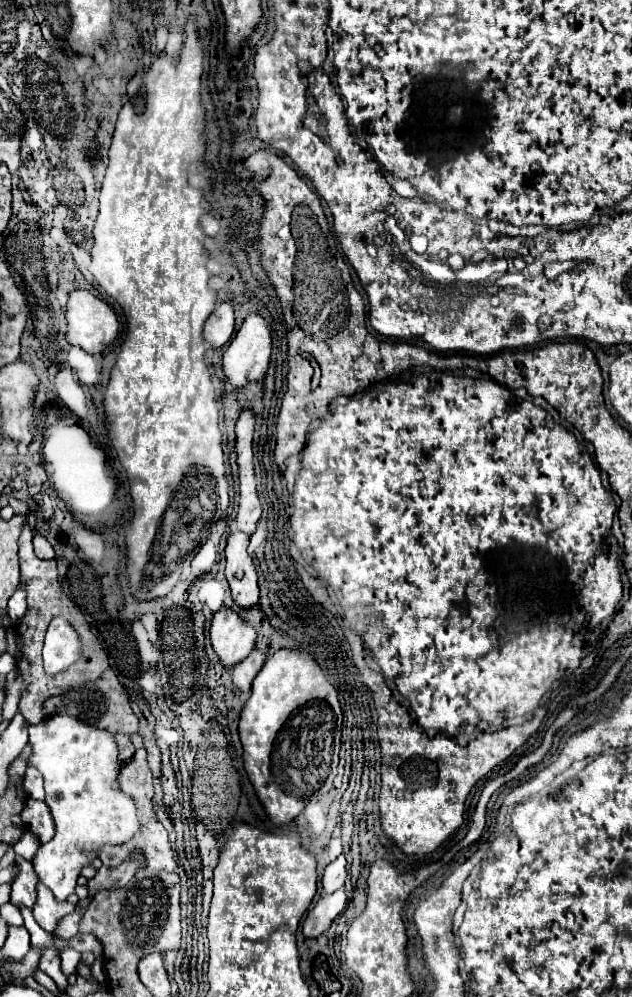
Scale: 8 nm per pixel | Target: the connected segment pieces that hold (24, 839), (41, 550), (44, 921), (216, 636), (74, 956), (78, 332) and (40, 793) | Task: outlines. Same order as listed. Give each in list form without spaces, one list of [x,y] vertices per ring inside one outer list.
[[[27,830],[27,832],[19,838],[19,842],[13,844],[13,850],[15,850],[15,856],[21,856],[21,858],[25,858],[25,860],[31,860],[31,858],[37,854],[39,846],[41,846],[41,844],[39,844],[39,836],[33,834],[31,830]]]
[[[35,534],[33,536],[33,548],[35,548],[35,556],[42,560],[49,560],[55,558],[55,550],[51,548],[51,544],[41,536],[41,534]]]
[[[41,882],[37,884],[37,902],[33,906],[33,918],[37,920],[37,924],[43,930],[53,932],[57,922],[65,914],[69,914],[73,910],[75,910],[75,904],[71,904],[71,902],[57,902],[53,898],[53,892],[47,886],[43,886]]]
[[[223,608],[213,614],[211,644],[225,668],[233,668],[241,658],[247,658],[255,648],[257,630],[251,622],[239,616],[231,608]]]
[[[67,946],[63,952],[61,952],[61,964],[63,964],[63,972],[69,976],[75,972],[77,964],[81,962],[81,952],[79,950],[73,950],[71,946]]]
[[[73,290],[67,304],[67,340],[89,354],[101,354],[119,336],[117,314],[89,290]]]
[[[34,767],[26,769],[23,777],[23,786],[27,795],[36,800],[45,800],[44,781],[39,771]]]

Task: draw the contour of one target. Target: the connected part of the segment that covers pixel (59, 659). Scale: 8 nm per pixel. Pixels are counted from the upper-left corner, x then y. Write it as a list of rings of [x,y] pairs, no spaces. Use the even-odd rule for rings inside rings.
[[[53,618],[49,624],[45,646],[43,646],[43,666],[49,676],[57,676],[81,658],[79,634],[65,618]]]

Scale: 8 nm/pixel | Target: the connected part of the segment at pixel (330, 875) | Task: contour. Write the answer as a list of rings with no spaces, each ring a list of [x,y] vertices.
[[[341,854],[337,860],[333,860],[327,868],[325,868],[325,874],[323,874],[323,888],[325,892],[335,892],[339,888],[343,888],[345,884],[345,878],[347,878],[347,862],[345,862],[345,856]]]

